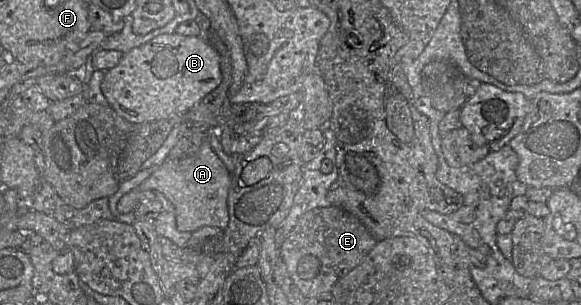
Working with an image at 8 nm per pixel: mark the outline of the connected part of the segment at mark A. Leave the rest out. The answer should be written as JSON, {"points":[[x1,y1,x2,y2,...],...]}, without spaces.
{"points":[[208,141,199,150,181,159,166,159,140,186,124,195,117,203,119,214,133,212,140,205,139,195,143,191,159,191,173,205,177,229,195,232,203,226,214,226,225,230,229,223,228,192,232,183,223,161,211,148]]}

